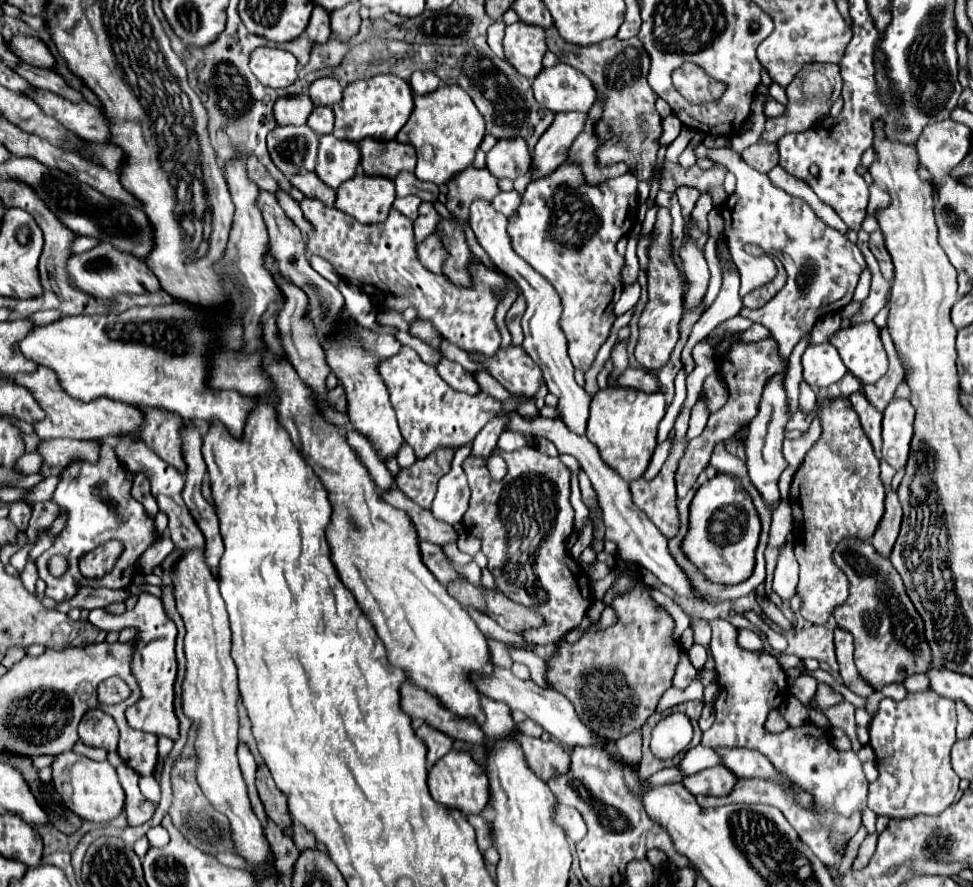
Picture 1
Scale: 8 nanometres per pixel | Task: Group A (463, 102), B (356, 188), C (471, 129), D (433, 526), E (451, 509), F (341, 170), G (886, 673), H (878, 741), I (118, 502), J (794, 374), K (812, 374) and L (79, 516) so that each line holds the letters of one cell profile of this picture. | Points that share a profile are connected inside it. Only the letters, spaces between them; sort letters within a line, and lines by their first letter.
A C
B
D
E
F
G
H
I L
J
K

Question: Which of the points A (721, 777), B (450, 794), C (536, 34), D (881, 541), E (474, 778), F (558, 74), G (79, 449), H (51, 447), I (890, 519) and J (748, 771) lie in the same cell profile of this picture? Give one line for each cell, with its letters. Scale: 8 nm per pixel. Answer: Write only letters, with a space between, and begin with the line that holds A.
A
B E
C
D I
F
G H
J

